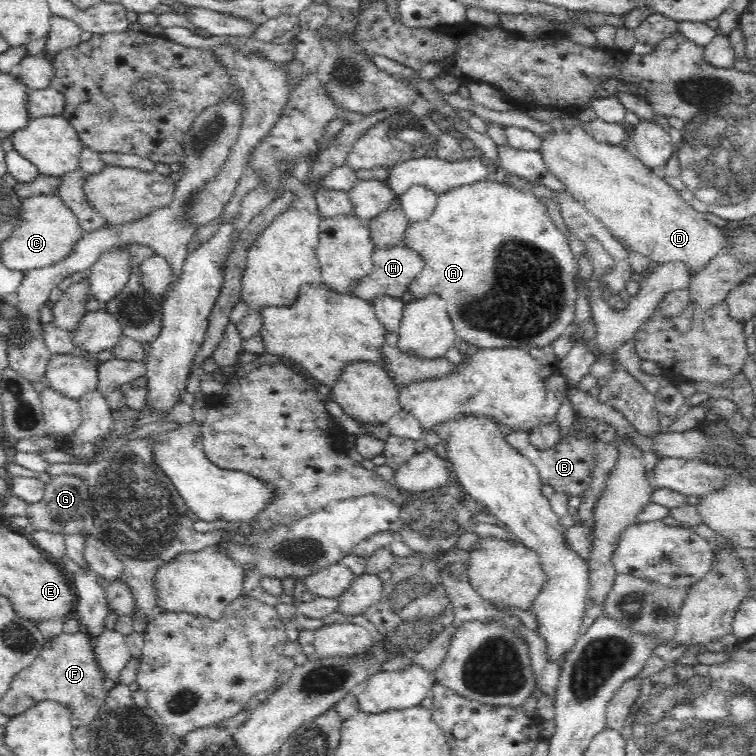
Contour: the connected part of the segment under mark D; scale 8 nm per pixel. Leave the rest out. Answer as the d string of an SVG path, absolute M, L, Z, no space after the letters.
M575 126L568 131L548 133L538 151L542 153L546 169L562 181L570 195L602 221L616 239L624 240L624 247L629 246L631 250L640 252L651 262L684 262L694 275L706 268L706 264L728 245L726 230L710 223L702 213L686 203L665 177L658 177L634 155L629 144L604 144L592 139L584 128Z

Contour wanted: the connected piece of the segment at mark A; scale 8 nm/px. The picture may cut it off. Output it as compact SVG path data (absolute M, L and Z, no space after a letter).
M497 176L495 177L489 177L484 180L480 180L474 184L464 185L458 188L453 188L452 190L449 190L448 192L442 193L438 195L437 198L437 205L432 212L432 216L428 218L428 220L418 220L418 222L414 222L414 224L409 224L406 234L404 234L404 240L401 241L406 247L412 249L413 251L418 252L418 254L422 255L422 259L424 259L424 268L422 268L422 272L419 272L418 276L412 280L412 284L410 284L410 288L408 290L414 294L416 299L424 298L425 296L428 296L429 294L436 294L440 296L441 299L444 299L446 301L446 310L448 311L448 314L450 315L450 318L452 319L453 325L455 327L455 332L457 334L458 342L464 342L465 345L468 344L474 344L478 349L482 348L520 348L520 349L526 349L528 350L529 347L539 347L543 348L547 345L552 344L554 341L556 341L560 336L564 336L565 334L569 333L570 327L572 322L574 322L574 311L576 308L576 290L575 288L578 286L578 284L575 282L574 278L576 278L576 260L574 259L574 254L572 254L572 250L570 249L570 244L568 241L568 237L562 233L562 230L559 230L556 227L556 224L554 224L554 221L550 216L548 216L548 210L546 209L546 204L542 203L541 199L538 199L536 197L536 194L534 192L526 190L526 189L519 189L516 186L512 186L509 184L504 184L499 181L499 178Z

